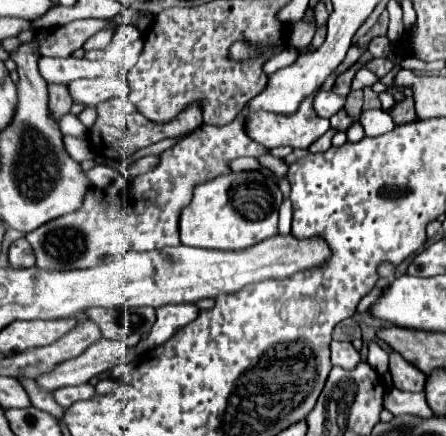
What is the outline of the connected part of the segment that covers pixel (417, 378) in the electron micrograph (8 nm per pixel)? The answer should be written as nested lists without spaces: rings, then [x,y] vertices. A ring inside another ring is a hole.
[[[389,352],[389,372],[393,378],[393,386],[399,390],[409,390],[409,392],[423,392],[427,376],[413,368],[399,352]]]

